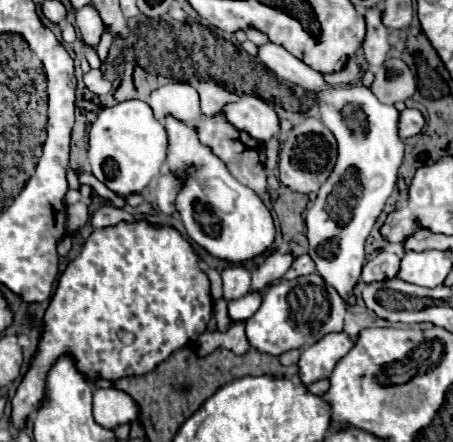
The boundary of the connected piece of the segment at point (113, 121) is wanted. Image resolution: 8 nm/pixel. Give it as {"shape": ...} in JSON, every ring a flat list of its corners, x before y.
{"shape":[[125,100,103,108,89,130,89,162,93,176,119,196,141,192,161,170,167,154,165,126,155,120,143,100]]}

